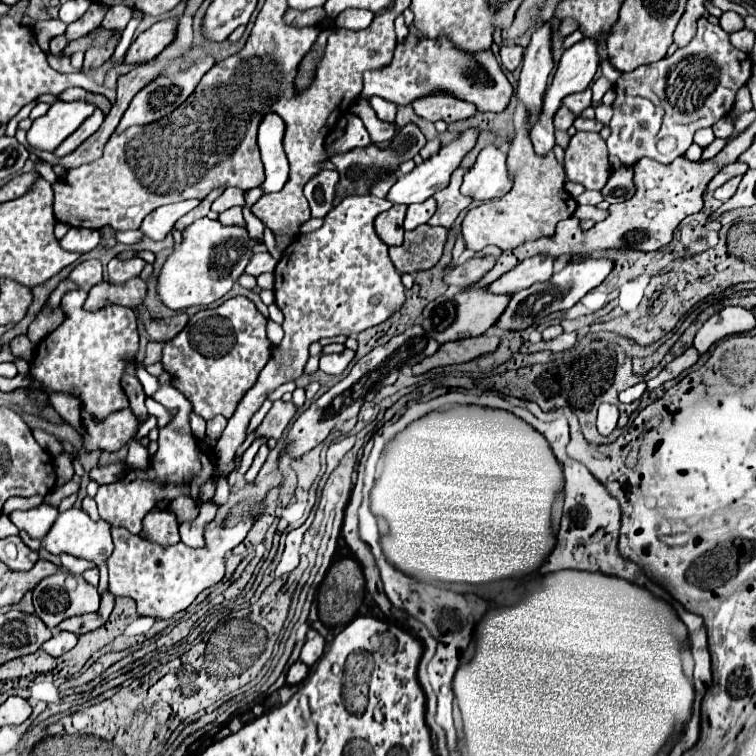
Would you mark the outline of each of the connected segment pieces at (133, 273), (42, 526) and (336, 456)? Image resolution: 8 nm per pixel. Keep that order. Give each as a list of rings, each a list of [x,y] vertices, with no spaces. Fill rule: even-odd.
[[[139,257],[135,259],[127,259],[127,261],[119,261],[119,259],[111,259],[109,261],[109,283],[111,285],[119,285],[119,283],[127,283],[129,279],[139,277],[139,273],[143,271],[147,263]]]
[[[45,503],[29,511],[13,511],[9,515],[9,519],[17,525],[19,531],[25,531],[31,539],[37,539],[37,541],[41,541],[47,535],[47,529],[51,529],[51,523],[56,518],[57,509]]]
[[[349,435],[349,437],[341,439],[341,441],[335,441],[335,443],[329,447],[329,451],[327,451],[327,475],[339,465],[339,461],[341,461],[343,455],[353,447],[353,443],[355,443],[355,437]]]

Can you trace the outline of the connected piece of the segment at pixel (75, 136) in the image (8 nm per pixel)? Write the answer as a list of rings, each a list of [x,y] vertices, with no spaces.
[[[95,109],[95,113],[91,117],[87,117],[87,121],[83,121],[83,125],[75,133],[71,133],[71,137],[67,137],[67,141],[63,141],[63,145],[59,145],[55,149],[55,155],[57,157],[65,157],[73,149],[77,149],[87,137],[91,137],[99,129],[101,123],[103,123],[103,111]]]

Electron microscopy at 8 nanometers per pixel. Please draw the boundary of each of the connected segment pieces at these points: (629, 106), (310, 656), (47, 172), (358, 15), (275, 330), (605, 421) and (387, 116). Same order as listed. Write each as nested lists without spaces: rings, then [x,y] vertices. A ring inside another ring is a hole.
[[[701,19],[697,35],[687,47],[677,49],[671,57],[663,57],[661,61],[623,73],[617,79],[615,93],[619,97],[613,103],[613,119],[609,125],[609,153],[617,155],[619,161],[629,167],[633,167],[641,157],[671,163],[675,157],[687,151],[699,127],[713,127],[721,117],[725,117],[725,113],[731,111],[737,89],[751,77],[751,67],[751,57],[729,43],[721,25]],[[667,135],[677,139],[677,147],[671,155],[661,155],[657,153],[655,145]]]
[[[317,633],[317,635],[313,635],[313,637],[309,637],[309,639],[305,641],[299,659],[301,659],[305,665],[311,667],[311,665],[323,655],[323,651],[325,651],[325,639]]]
[[[39,161],[35,164],[35,170],[47,181],[51,184],[58,181],[58,177],[54,173],[52,166],[46,161]]]
[[[347,9],[335,19],[335,25],[339,28],[362,30],[367,28],[374,18],[371,11],[364,9]]]
[[[269,319],[269,321],[267,321],[267,337],[269,337],[269,341],[271,341],[274,346],[278,345],[279,341],[284,337],[284,331],[281,329],[281,325]]]
[[[603,403],[599,407],[599,415],[597,415],[597,429],[601,435],[609,435],[615,425],[617,425],[617,419],[619,419],[619,411],[615,405],[609,405],[609,403]]]
[[[377,96],[368,99],[368,102],[381,120],[395,122],[397,106],[394,103]]]

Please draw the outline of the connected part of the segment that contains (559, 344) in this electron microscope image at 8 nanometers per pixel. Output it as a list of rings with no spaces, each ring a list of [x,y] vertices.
[[[573,331],[573,333],[563,333],[563,335],[559,335],[557,339],[551,339],[551,341],[525,343],[525,347],[527,347],[529,351],[543,351],[543,349],[549,349],[549,351],[557,353],[557,351],[567,351],[567,349],[571,349],[575,343],[577,343],[577,333]]]

